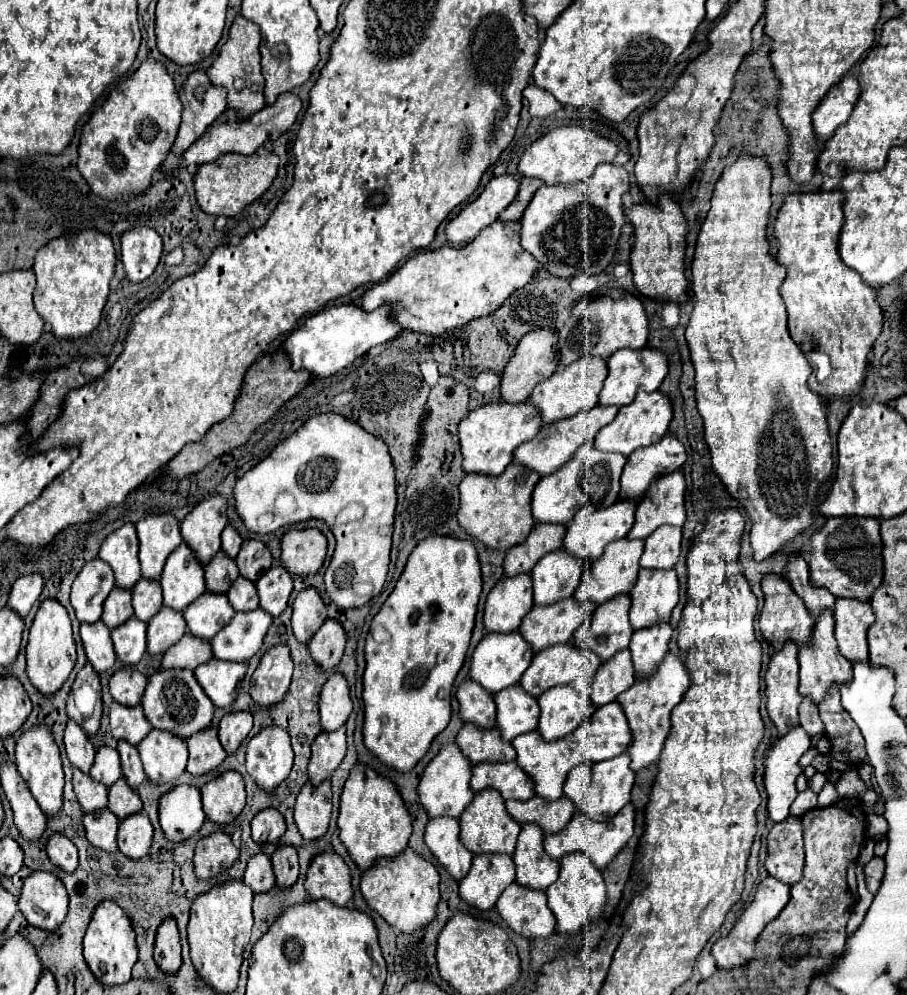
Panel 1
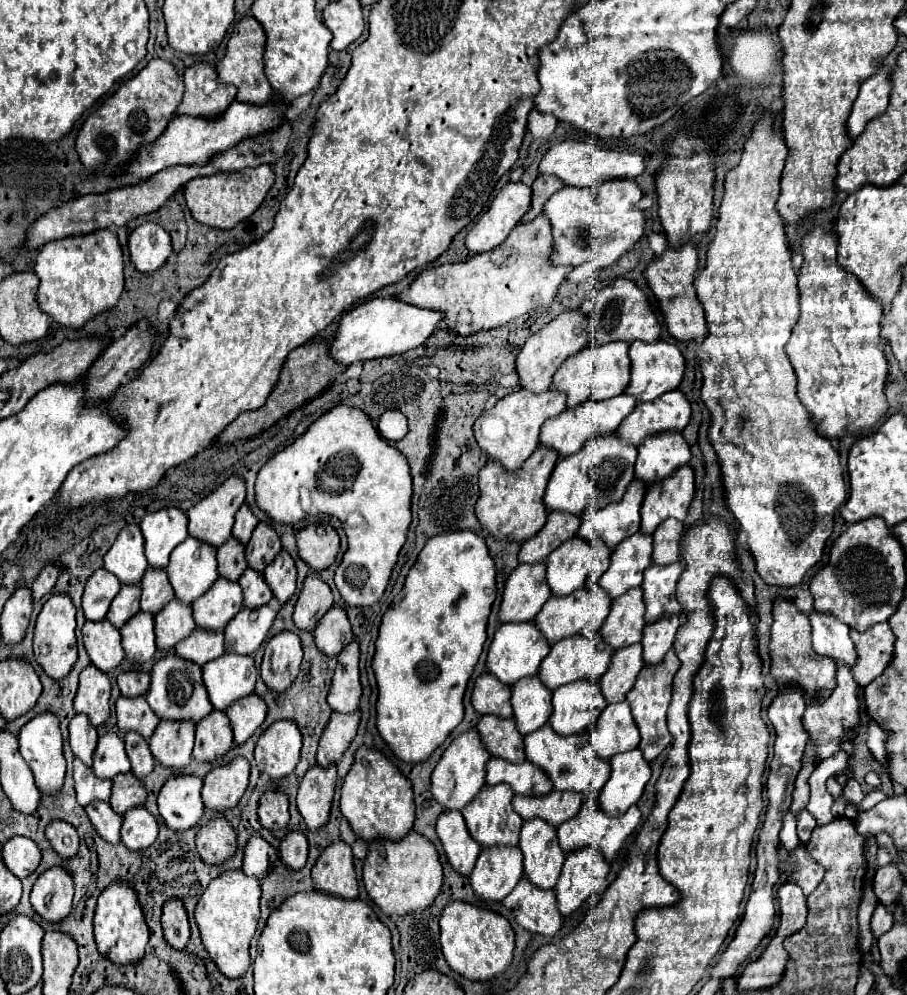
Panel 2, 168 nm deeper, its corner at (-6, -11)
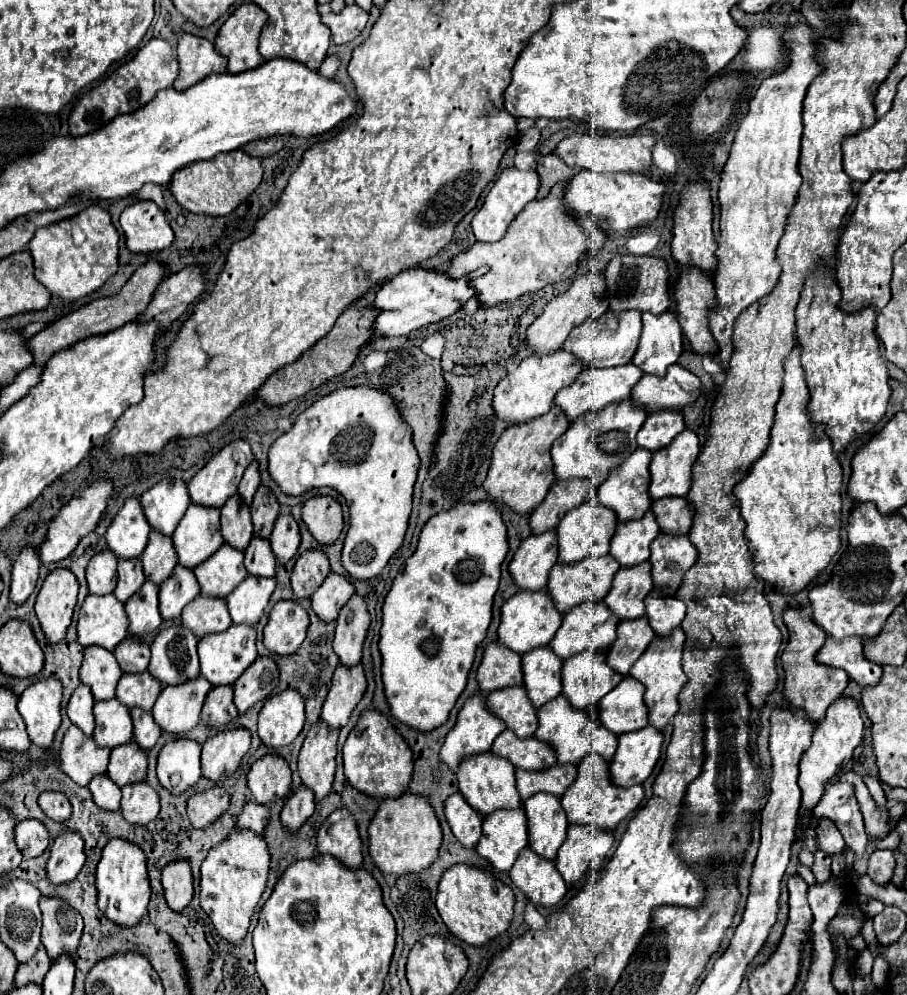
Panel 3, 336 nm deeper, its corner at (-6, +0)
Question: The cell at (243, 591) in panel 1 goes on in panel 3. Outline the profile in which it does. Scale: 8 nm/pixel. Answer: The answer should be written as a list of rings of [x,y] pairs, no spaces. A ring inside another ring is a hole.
[[[253,536],[247,550],[245,550],[247,572],[271,578],[271,576],[275,576],[275,566],[277,566],[277,558],[271,550],[269,540],[261,538],[261,536]]]

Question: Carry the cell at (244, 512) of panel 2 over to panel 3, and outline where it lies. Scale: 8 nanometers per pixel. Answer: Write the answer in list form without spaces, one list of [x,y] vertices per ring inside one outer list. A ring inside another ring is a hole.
[[[253,460],[249,464],[249,468],[245,470],[241,482],[239,482],[239,494],[241,494],[241,498],[243,498],[245,504],[251,504],[253,494],[259,488],[259,484],[261,484],[261,480],[259,480],[259,462]]]

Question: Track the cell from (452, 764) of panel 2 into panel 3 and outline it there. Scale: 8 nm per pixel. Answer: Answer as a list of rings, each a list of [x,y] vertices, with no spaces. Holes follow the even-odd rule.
[[[475,692],[473,696],[467,698],[467,702],[463,704],[463,708],[459,710],[459,716],[457,716],[457,724],[449,730],[447,738],[445,738],[445,744],[441,748],[441,760],[455,772],[459,762],[467,756],[473,756],[477,752],[487,752],[491,750],[491,744],[493,740],[505,730],[505,722],[501,722],[501,718],[495,718],[493,712],[487,710],[487,704],[485,704],[485,698],[481,692]]]

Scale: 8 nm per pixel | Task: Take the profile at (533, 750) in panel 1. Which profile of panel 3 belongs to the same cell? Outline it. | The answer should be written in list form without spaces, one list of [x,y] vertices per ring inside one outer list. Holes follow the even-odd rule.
[[[559,694],[557,698],[545,702],[539,710],[539,728],[535,730],[535,738],[545,740],[553,746],[553,750],[557,752],[557,760],[561,764],[579,764],[581,758],[585,758],[585,754],[589,752],[599,752],[605,760],[611,760],[615,750],[617,750],[617,734],[609,732],[605,726],[601,726],[597,712],[597,705],[590,705],[586,710],[573,708],[567,698],[563,694]]]

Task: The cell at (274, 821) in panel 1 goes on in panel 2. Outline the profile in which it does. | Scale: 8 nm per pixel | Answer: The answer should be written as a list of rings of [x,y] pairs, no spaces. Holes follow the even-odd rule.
[[[269,791],[259,803],[259,821],[269,831],[285,829],[289,823],[289,803],[283,793]]]

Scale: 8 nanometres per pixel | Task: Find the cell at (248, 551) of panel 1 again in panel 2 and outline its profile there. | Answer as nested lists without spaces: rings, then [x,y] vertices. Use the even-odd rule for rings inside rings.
[[[259,523],[253,531],[253,537],[251,537],[249,545],[245,547],[247,565],[253,571],[263,573],[265,567],[277,557],[277,553],[281,553],[279,535],[271,527],[267,527],[265,523]]]

